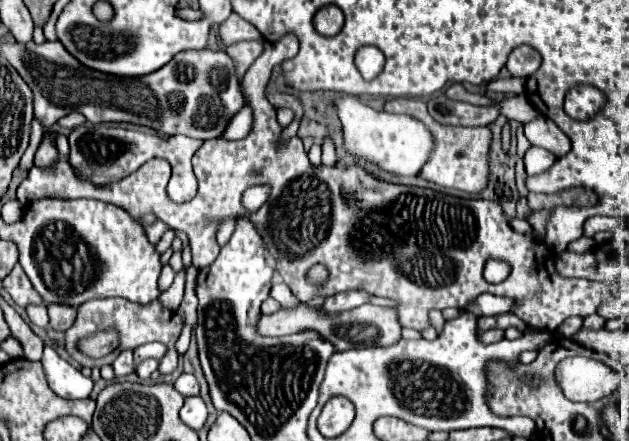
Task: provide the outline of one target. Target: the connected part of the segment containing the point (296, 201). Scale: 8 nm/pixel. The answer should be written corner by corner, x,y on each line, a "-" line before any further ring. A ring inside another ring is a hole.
286,34
286,36
280,38
278,42
266,42
264,52
256,58
256,62
248,68
248,72
246,72
244,78
242,78
242,90
244,90
246,102
248,102
248,104
252,106
252,110
254,110
254,128
252,128
250,136
244,138
244,140
222,140
222,138
220,138
220,140
208,140
208,142
202,144
202,148
196,150
196,154
194,154
194,158
192,158
192,164
194,164
194,174
196,174
196,178
198,178
198,194
196,194
192,200
183,204
177,204
169,199
166,193
166,187
169,178
171,177
171,166
164,159
154,158
149,160
142,168
140,168
140,170
136,170
136,172
130,174
128,178
122,178
122,180
118,180
118,182
114,182
114,184
106,184
106,186
96,186
96,184
92,184
92,182
88,182
88,180
78,178
76,172
74,172
74,168
70,166
68,160
58,160
58,162
54,162
54,164
48,166
48,168
34,166
34,168
28,172
28,176
22,180
22,184
18,186
18,192
16,192
20,204
26,204
26,202
32,202
32,200
38,200
38,198
46,198
46,196
50,196
50,198
62,198
62,200
70,200
70,198
94,198
94,200
100,200
100,202
108,202
108,204
120,206
120,208
126,210
134,220
140,220
140,218
144,218
144,216
148,216
148,214
154,214
158,220
166,222
172,230
180,230
180,232
184,232
184,234
188,236
190,248
192,248
192,264
200,270
212,264
220,252
220,246
216,241
216,224
218,224
219,220
222,220
222,218
238,218
238,216
244,212
240,198
242,198
242,192
244,192
246,188
250,188
250,186
254,186
254,184
270,184
270,186
272,186
270,198
268,198
268,202
266,202
256,214
252,214
252,222
254,222
256,230
260,232
260,236
262,236
262,240
264,240
268,252
270,252
272,258
276,260
276,270
280,272
280,276
284,278
284,282
290,286
292,294
294,294
300,302
308,302
308,300
312,300
312,296
324,296
324,298
328,298
328,296
332,296
332,294
346,292
346,290
366,290
366,292
370,292
370,294
374,294
374,296
394,298
394,300
400,302
400,306
396,308
398,314
400,314
400,324
402,324
402,326
408,326
408,328
414,328
414,330
418,330
418,332
422,332
424,328
430,326
428,310
432,310
432,308
444,310
444,308
448,308
448,306
466,308
466,304
470,304
470,302
472,302
476,296
480,296
482,292
490,292
490,294
496,294
496,296
506,296
506,298
516,300
516,308
514,308
514,310
516,310
516,316
522,318
530,328
540,330
540,332
554,332
568,316
574,316
574,314
586,318
586,316
590,316
590,314
596,312
596,308
600,306
602,300
606,300
608,296
612,296
612,288
606,286
606,284
590,282
590,280
580,280
580,278
564,278
564,276
560,276
560,274
556,272
556,264
554,264
554,260
552,260
552,252
550,252
550,258
538,258
538,246
540,246
540,242
538,242
538,240
528,240
528,236
518,234
516,230
512,230
508,218
504,216
504,210
500,208
500,204
496,204
496,200
464,200
464,198
448,196
448,194
442,194
442,192
434,192
434,190
430,190
430,188
416,188
416,186
390,184
390,182
378,180
376,176
372,176
372,174
370,174
364,166
360,166
360,164
352,164
352,166
344,166
344,168
338,168
336,164
334,164
334,166
324,166
324,164
312,166
310,160
308,160
308,154
304,152
302,140
300,140
298,136
294,136
294,138
290,138
290,140
282,140
282,126
276,122
276,110
274,110
272,104
264,98
264,88
266,88
266,82
268,82
268,78
270,78
272,68
274,68
276,64
288,60
288,58
294,58
296,54
298,54
298,40
296,40
296,36
292,36
292,34
-
326,190
328,190
328,194
330,194
330,208
326,208
-
488,258
500,258
500,260
506,260
506,262
512,266
512,272
510,272
510,276
508,276
504,282
500,282
500,284
484,282
482,270
484,270
484,264
486,264
-
316,264
324,264
324,266
328,268
328,272
330,272
328,280
324,280
324,284
320,284
320,288
316,288
316,284
312,284
312,282
308,280
308,276
306,276
306,270
310,270
310,268
316,266

